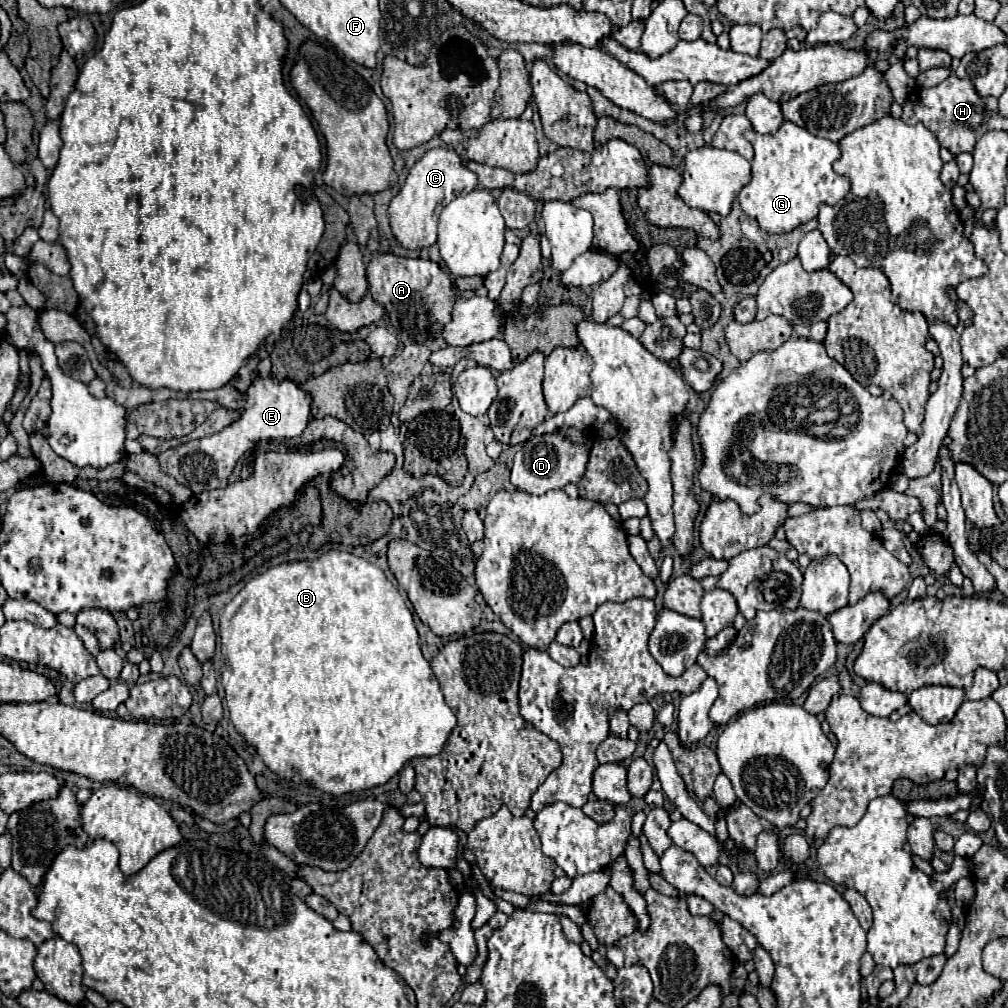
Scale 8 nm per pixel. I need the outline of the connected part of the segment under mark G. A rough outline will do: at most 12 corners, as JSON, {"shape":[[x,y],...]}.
{"shape":[[785,121],[755,149],[743,211],[787,233],[835,205],[839,147]]}

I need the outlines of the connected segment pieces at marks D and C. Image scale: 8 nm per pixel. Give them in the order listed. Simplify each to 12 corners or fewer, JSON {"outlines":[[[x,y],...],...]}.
{"outlines":[[[559,433],[529,437],[511,483],[543,495],[577,483],[589,447]],[[453,149],[427,151],[389,205],[405,249],[435,243],[451,199],[477,187]]]}

